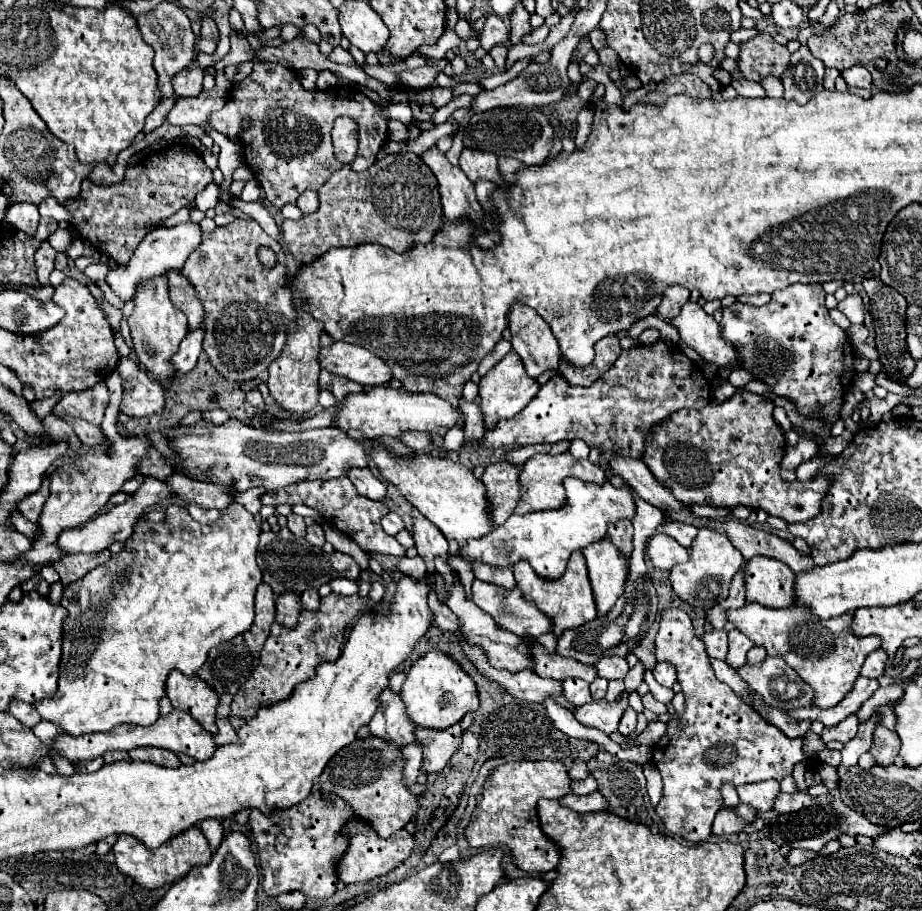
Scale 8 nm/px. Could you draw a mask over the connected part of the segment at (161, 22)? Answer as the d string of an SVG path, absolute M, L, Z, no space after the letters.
M162 2L158 4L152 12L148 14L140 14L136 18L138 22L138 30L142 32L142 38L148 46L154 48L154 70L158 74L158 88L162 92L162 100L160 104L150 112L150 116L146 118L146 126L144 126L144 132L152 132L154 128L158 128L160 124L166 122L166 114L170 112L170 106L174 106L174 102L178 100L174 90L172 90L172 78L174 74L178 74L178 70L184 70L186 66L190 66L192 58L194 58L194 44L196 44L196 36L190 28L190 20L188 16L178 8L174 6L172 2Z

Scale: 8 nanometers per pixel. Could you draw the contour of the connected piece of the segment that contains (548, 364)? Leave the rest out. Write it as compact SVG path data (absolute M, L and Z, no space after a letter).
M522 304L510 306L508 324L510 324L510 332L512 332L512 340L510 340L512 350L522 358L528 376L538 378L546 370L558 370L558 362L560 362L558 340L554 338L550 326L546 322L542 322L542 318L538 318L538 314L530 306L522 306Z

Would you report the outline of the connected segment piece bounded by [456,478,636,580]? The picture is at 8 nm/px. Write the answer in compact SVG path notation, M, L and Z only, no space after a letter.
M564 478L562 486L566 490L566 506L558 510L542 510L530 514L512 514L502 526L494 528L478 540L468 540L466 546L458 550L456 556L468 564L482 562L494 568L510 568L520 560L526 560L540 578L558 580L562 578L568 558L572 552L586 548L590 542L600 542L608 536L608 524L618 520L634 518L634 496L628 486L616 488L606 480L602 486L594 482L582 482L578 478Z

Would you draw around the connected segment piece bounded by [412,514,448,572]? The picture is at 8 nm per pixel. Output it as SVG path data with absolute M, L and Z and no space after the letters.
M414 514L412 516L412 536L416 542L416 550L418 556L426 562L428 572L432 572L434 568L434 556L448 556L448 540L444 538L444 534L422 514Z

